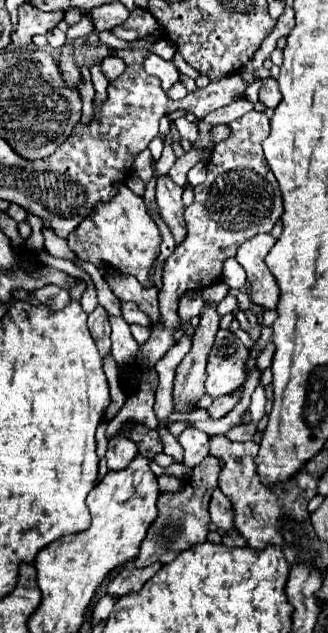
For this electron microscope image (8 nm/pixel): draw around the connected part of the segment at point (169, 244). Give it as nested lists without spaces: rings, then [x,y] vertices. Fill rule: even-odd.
[[[147,209],[147,213],[149,213],[149,216],[158,225],[160,234],[162,236],[162,242],[160,245],[161,252],[157,260],[156,271],[155,271],[155,286],[158,289],[158,291],[160,291],[162,287],[163,263],[165,262],[165,259],[167,259],[167,257],[169,257],[169,255],[173,253],[176,243],[169,227],[163,221],[160,215],[152,213],[149,209]]]

